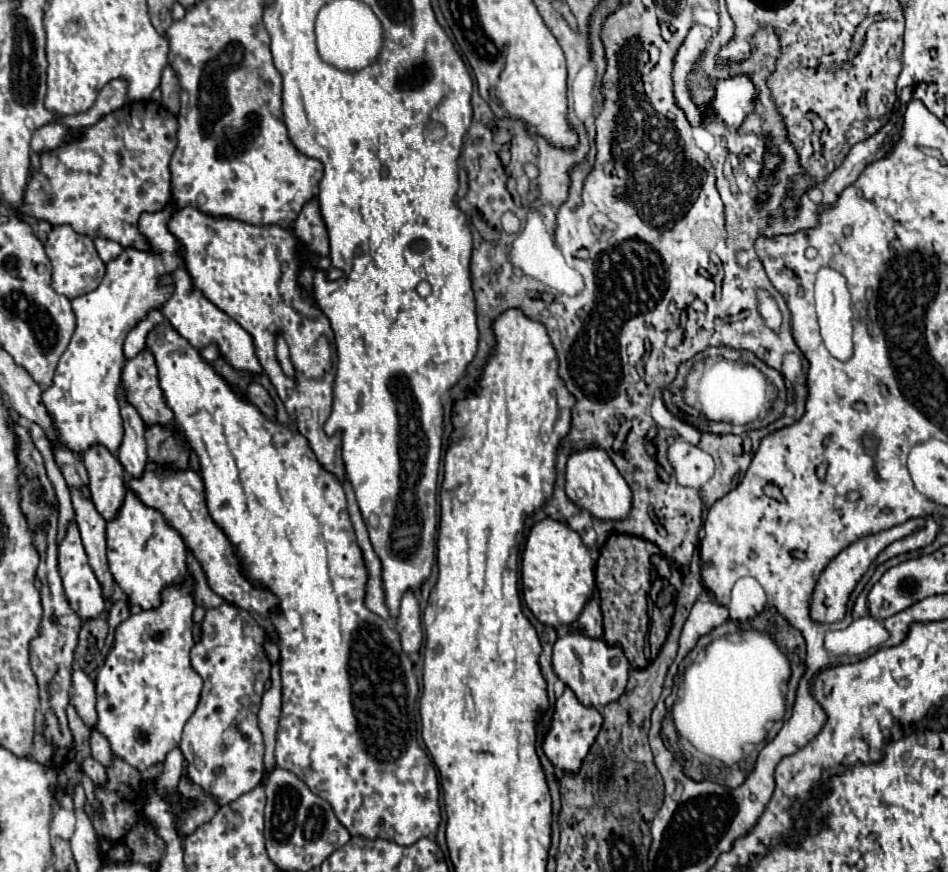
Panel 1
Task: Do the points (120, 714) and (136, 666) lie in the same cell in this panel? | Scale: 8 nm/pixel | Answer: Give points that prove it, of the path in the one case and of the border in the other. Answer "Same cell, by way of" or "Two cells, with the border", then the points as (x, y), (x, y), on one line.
Same cell, by way of (137, 698)

